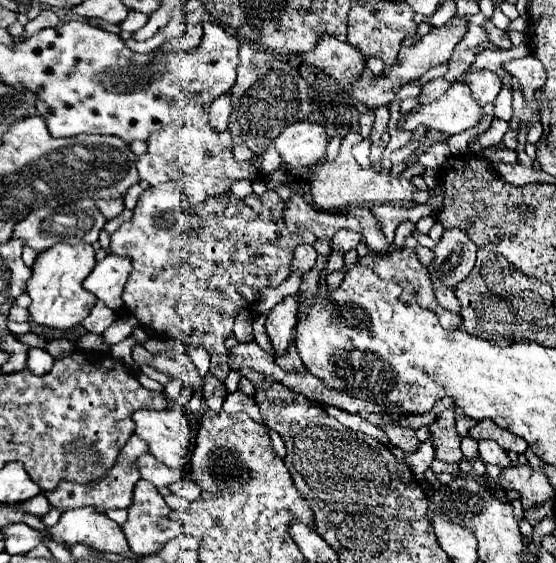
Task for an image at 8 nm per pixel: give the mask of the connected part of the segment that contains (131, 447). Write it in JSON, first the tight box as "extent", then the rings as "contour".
{"extent":[45,436,149,512],"contour":[[[131,436],[129,442],[121,448],[113,468],[109,468],[107,476],[101,478],[101,480],[95,480],[87,486],[81,486],[81,484],[75,484],[75,482],[67,482],[67,480],[61,480],[57,484],[55,490],[51,492],[45,492],[51,508],[59,510],[59,512],[67,512],[71,508],[77,508],[77,506],[95,506],[97,512],[107,512],[111,508],[129,508],[131,506],[131,498],[133,498],[133,488],[137,484],[137,480],[141,478],[139,472],[137,472],[137,466],[135,466],[135,460],[137,456],[141,454],[147,454],[149,448],[145,448],[145,442],[139,438],[139,436]]]}

